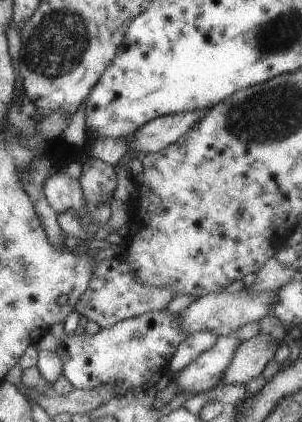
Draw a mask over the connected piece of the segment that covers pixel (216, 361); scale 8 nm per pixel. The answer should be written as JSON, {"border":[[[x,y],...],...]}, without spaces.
{"border":[[[233,334],[217,336],[215,344],[209,350],[200,353],[172,378],[172,382],[180,389],[178,393],[203,392],[218,385],[239,343]]]}

